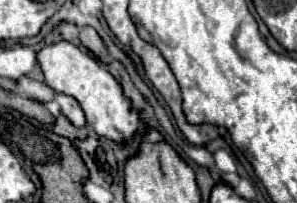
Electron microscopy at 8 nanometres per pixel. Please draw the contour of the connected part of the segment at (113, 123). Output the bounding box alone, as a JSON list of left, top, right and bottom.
[38,42,140,144]

